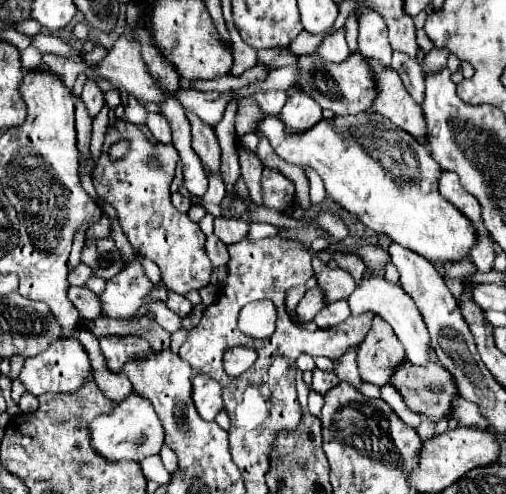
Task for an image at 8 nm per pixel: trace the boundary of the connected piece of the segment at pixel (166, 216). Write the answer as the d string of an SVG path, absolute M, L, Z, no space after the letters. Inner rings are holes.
M117 119L115 125L109 125L107 129L103 153L97 159L93 169L93 185L95 185L95 191L115 207L121 229L127 235L133 251L143 253L147 259L159 265L161 279L169 291L185 295L191 289L201 289L209 285L213 265L205 253L205 235L201 227L171 205L169 185L173 181L177 163L179 163L179 155L171 143L151 141L141 131L141 127ZM117 137L129 139L131 149L129 149L129 155L123 157L121 161L111 161L109 147L111 143L115 143ZM147 155L161 157L161 163L163 163L161 169L157 171L149 169Z

